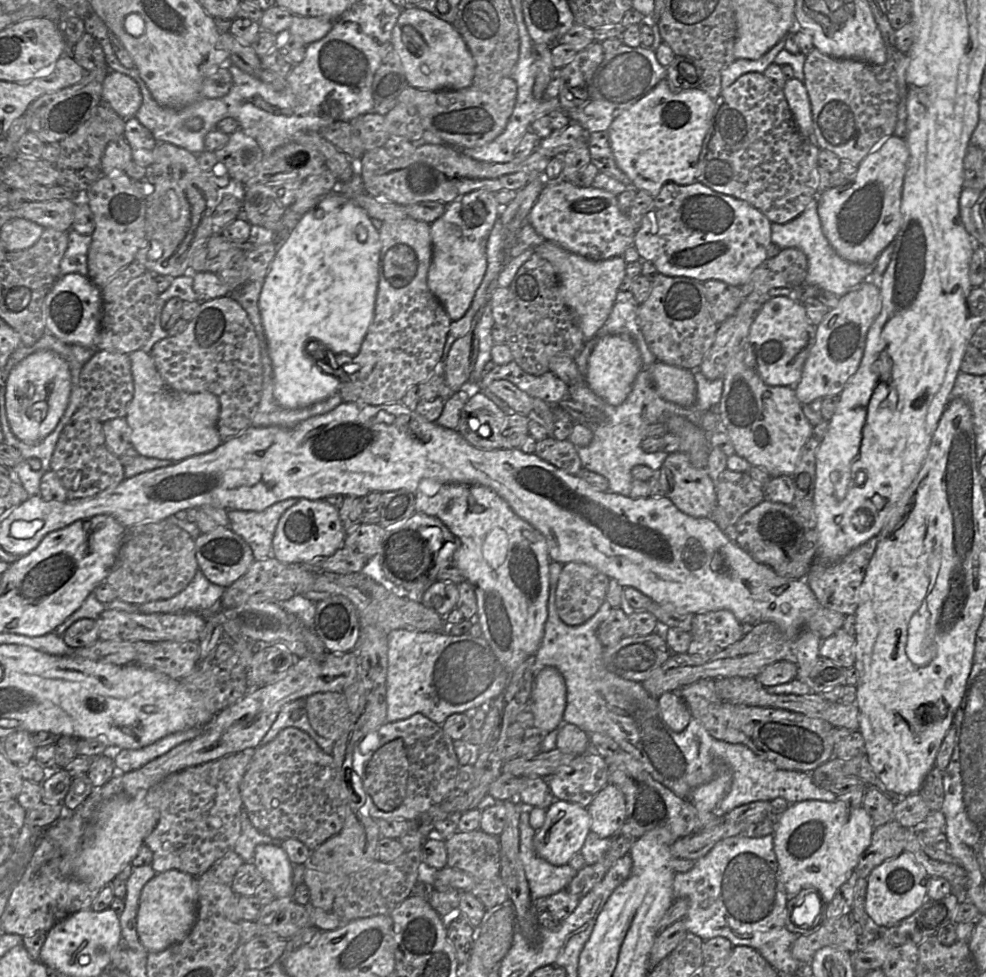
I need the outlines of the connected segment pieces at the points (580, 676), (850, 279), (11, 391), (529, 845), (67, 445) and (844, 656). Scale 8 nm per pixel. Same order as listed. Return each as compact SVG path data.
M553 561L549 565L548 616L544 625L543 638L535 653L532 672L535 678L542 669L552 666L563 676L566 686L566 707L563 723L576 725L587 734L598 732L612 738L621 749L636 758L654 780L680 798L688 798L694 788L711 781L723 765L728 767L732 772L732 782L729 791L716 809L718 814L726 814L736 807L756 801L771 801L777 797L784 798L790 805L807 800L837 801L837 795L819 788L813 783L811 773L780 769L773 763L757 756L743 744L732 744L718 740L712 737L697 719L692 718L688 726L681 732L670 729L663 720L658 699L648 694L642 683L624 679L608 671L603 663L602 656L605 647L598 639L597 630L608 616L612 606L604 601L590 619L576 626L567 625L560 619L556 609L556 587L562 567L563 564Z
M817 197L812 199L795 219L784 224L772 223L771 242L781 249L798 248L806 255L808 272L805 285L817 287L822 295L816 298L821 299L822 303L830 309L834 307L834 302L840 297L858 287L863 281L869 280L875 269L875 262L869 264L850 262L835 251L823 233L818 215Z
M39 350L25 357L5 380L6 413L13 434L26 444L38 444L55 429L67 408L70 394L70 368L59 354Z
M521 806L519 819L519 858L523 864L533 901L550 897L561 890L577 875L571 866L553 866L535 851L533 838L536 831L530 826L530 809Z
M82 408L75 411L62 430L51 458L50 470L61 480L67 500L92 497L118 485L125 478L124 466L106 446L102 423Z
M844 628L838 629L829 638L822 641L819 656L833 660L845 669L855 665L855 637Z

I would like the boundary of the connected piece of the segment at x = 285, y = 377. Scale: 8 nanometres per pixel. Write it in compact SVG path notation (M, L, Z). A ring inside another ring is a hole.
M329 193L320 198L317 204L300 218L292 231L279 245L269 272L263 280L258 304L268 344L268 353L272 362L274 397L281 407L286 409L305 408L338 393L341 382L335 375L325 371L324 364L336 370L339 366L336 364L337 358L335 356L348 355L354 357L359 353L362 342L374 317L379 279L378 263L380 252L381 242L379 230L373 226L371 218L362 208L356 205L352 199L337 193Z

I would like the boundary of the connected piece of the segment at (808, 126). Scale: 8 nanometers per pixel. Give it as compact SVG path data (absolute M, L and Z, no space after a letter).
M793 77L786 80L783 90L799 131L806 137L812 136L811 104L804 83Z

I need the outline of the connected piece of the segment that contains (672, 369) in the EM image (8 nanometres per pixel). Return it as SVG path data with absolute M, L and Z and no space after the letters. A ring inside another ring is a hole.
M656 361L651 367L651 379L658 395L683 407L696 402L697 385L691 370Z

